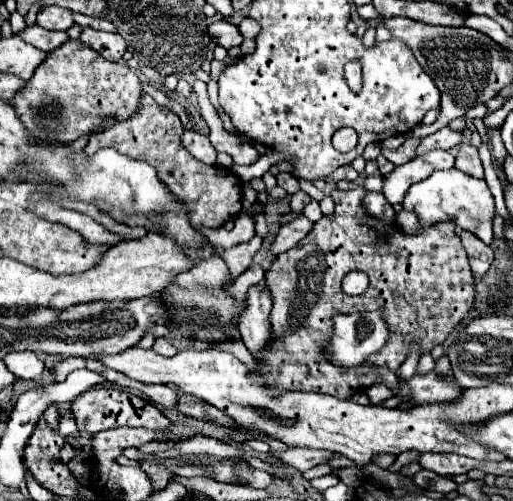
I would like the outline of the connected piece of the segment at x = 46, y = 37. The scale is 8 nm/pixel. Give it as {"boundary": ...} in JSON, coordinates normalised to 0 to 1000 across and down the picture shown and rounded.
{"boundary":[[[57,52],[57,56],[41,60],[33,72],[45,84],[53,84],[53,88],[60,88],[84,104],[99,104],[111,92],[119,92],[127,80],[135,80],[135,72],[127,64],[99,64],[99,60],[76,56],[76,52]]]}

